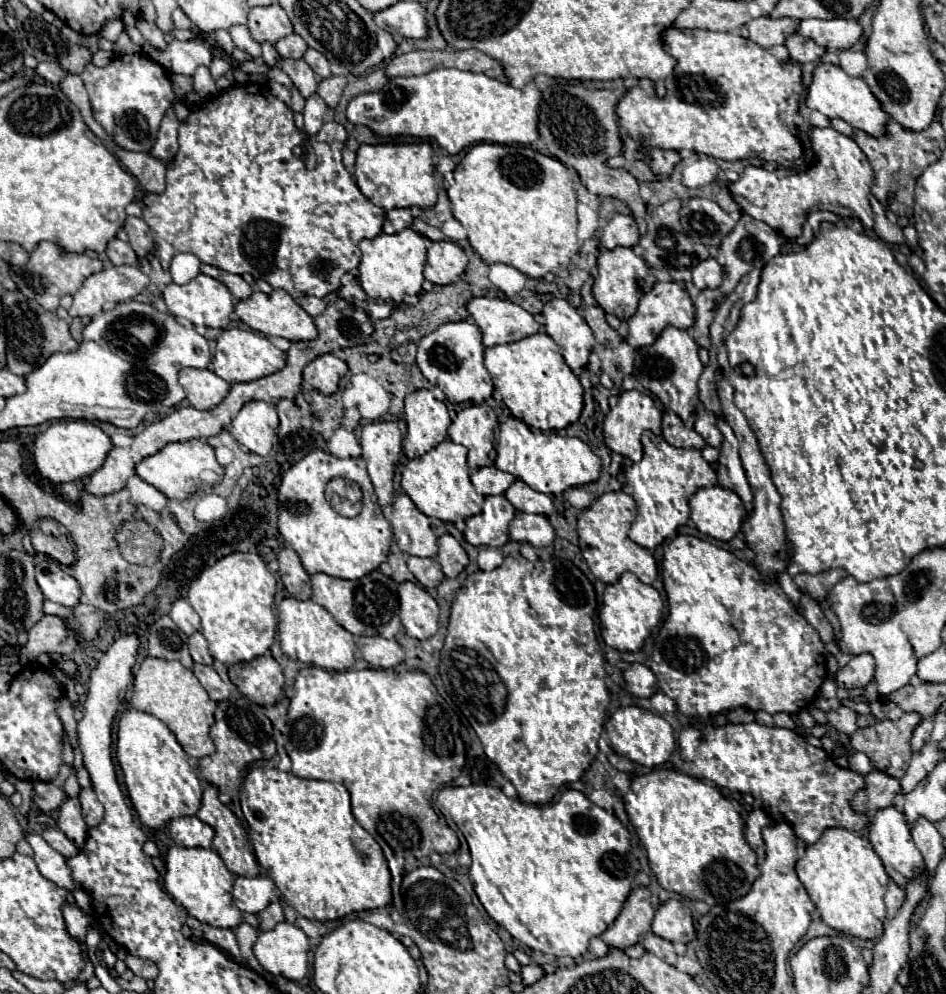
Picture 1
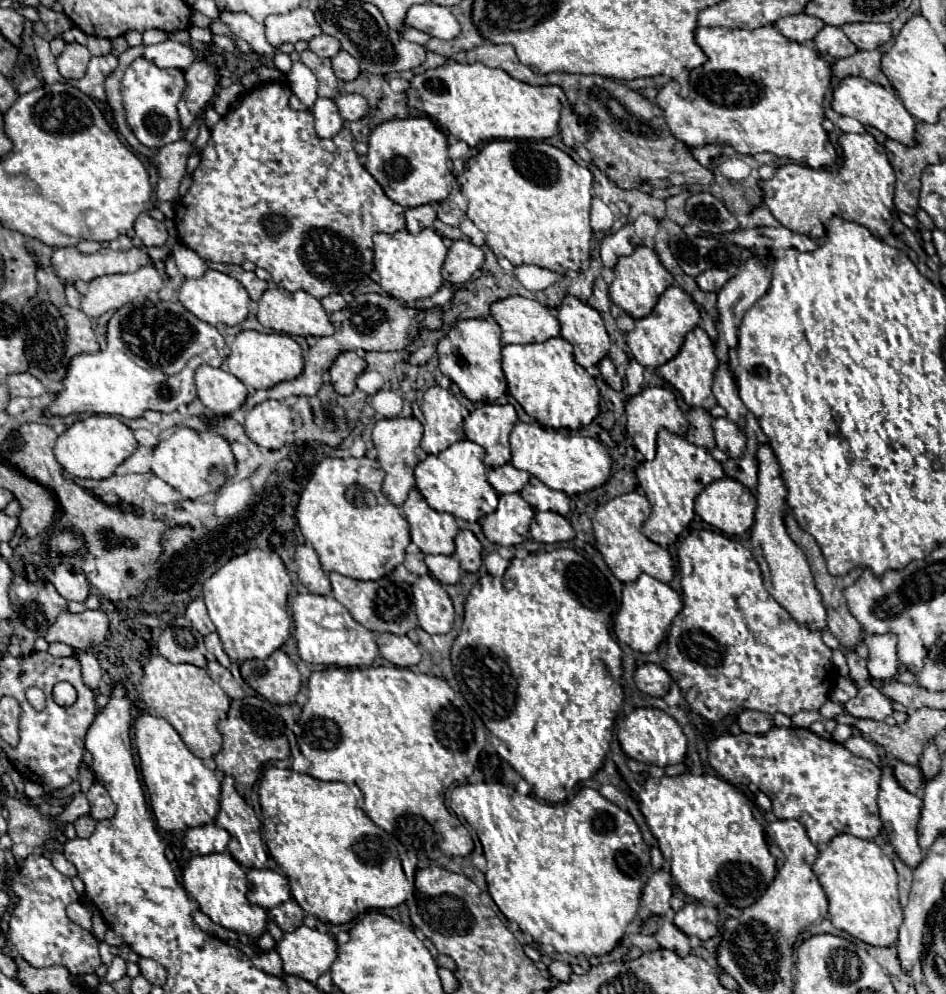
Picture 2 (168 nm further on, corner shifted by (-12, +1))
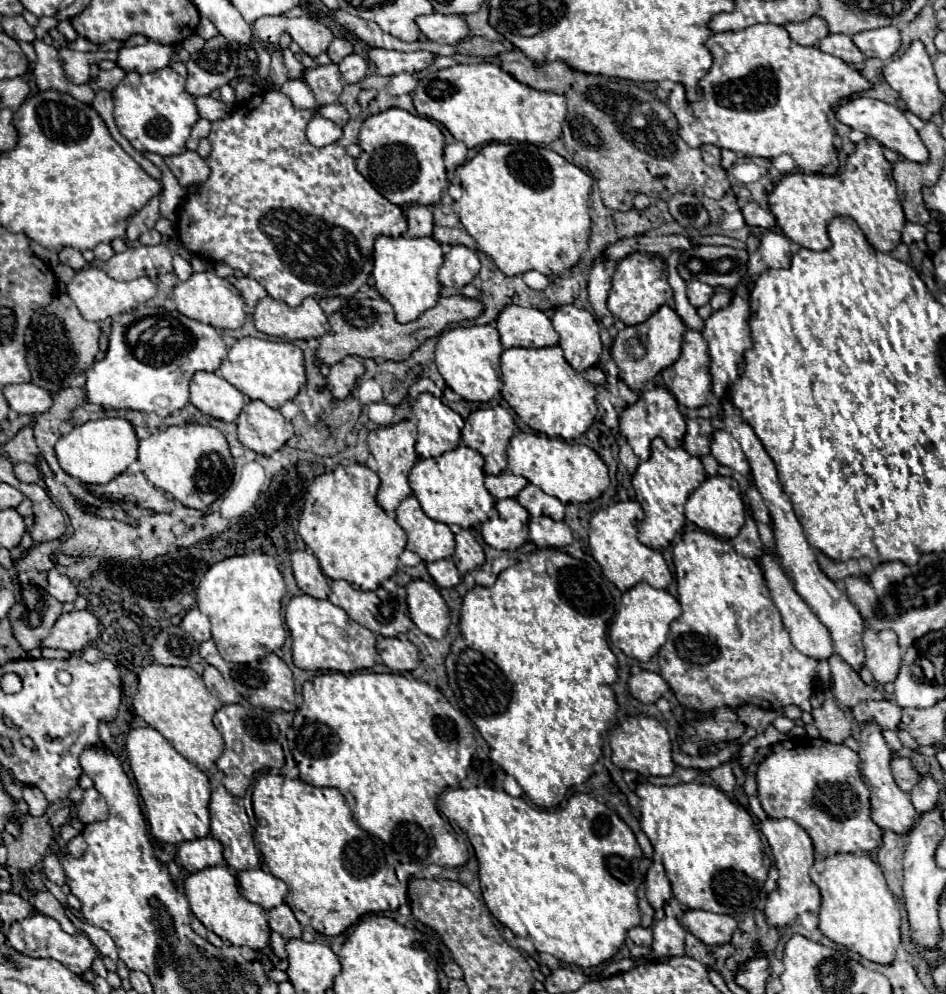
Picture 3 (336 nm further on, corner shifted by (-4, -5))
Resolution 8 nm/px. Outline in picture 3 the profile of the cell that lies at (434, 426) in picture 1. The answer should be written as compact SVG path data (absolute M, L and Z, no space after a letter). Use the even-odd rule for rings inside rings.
M420 393L412 411L418 421L418 457L438 457L458 447L461 430L456 425L456 420L459 415L448 405L444 405L438 397L430 393Z

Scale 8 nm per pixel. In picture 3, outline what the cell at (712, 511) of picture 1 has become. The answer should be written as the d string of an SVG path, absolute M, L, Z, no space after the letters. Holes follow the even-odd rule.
M714 475L708 477L686 501L686 519L698 525L704 531L710 531L722 539L734 539L738 531L744 527L744 501L740 495L740 487L732 477Z

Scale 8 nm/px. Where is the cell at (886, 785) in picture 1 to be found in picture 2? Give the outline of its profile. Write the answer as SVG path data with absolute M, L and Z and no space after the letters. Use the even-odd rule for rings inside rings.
M894 761L894 775L898 779L898 783L910 791L910 793L918 793L924 787L924 779L920 773L918 765L908 765L902 761Z

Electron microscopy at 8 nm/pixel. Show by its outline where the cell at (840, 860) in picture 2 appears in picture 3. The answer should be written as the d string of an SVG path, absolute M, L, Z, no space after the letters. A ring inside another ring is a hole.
M836 853L816 861L810 869L810 879L818 885L822 895L820 931L828 939L874 963L886 965L894 959L894 951L900 943L900 907L876 861L868 855Z

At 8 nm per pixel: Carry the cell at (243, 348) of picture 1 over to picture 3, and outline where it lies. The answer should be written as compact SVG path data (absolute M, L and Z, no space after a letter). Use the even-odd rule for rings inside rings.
M242 337L228 351L220 365L220 375L250 399L260 399L272 409L292 399L304 385L304 357L302 351L290 341L270 341L258 337Z

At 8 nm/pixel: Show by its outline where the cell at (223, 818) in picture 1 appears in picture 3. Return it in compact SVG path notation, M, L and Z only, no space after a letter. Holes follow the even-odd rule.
M216 771L210 777L212 785L212 799L210 799L210 835L216 837L224 847L224 861L228 867L242 871L242 869L256 869L260 867L260 857L252 839L252 825L248 823L248 815L242 805L236 803L236 799L228 793L228 789L222 785L224 773Z

